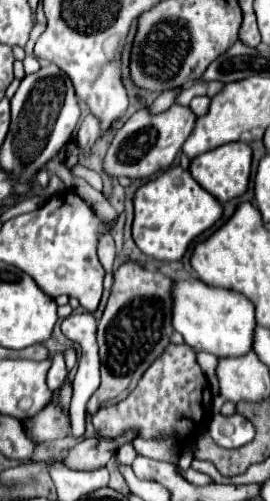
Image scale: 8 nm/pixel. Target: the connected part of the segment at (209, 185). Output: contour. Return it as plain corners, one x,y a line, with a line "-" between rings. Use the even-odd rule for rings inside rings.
228,143
222,145
220,149
208,151
190,163
190,173
192,177
210,193
214,195
220,203
226,203
230,199
242,197
248,191
250,183
250,171
252,171
252,149
248,143

